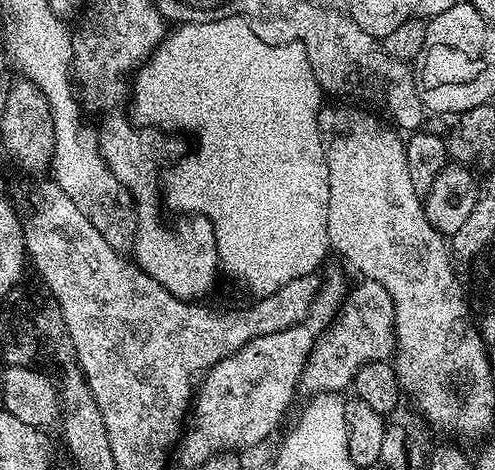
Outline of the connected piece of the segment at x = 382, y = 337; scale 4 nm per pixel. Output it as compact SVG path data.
M371 279L360 280L359 285L346 294L338 315L314 343L305 369L302 370L300 390L307 395L342 392L354 382L361 365L392 358L395 350L395 310L392 295L383 285Z

